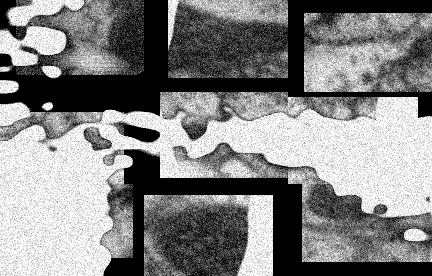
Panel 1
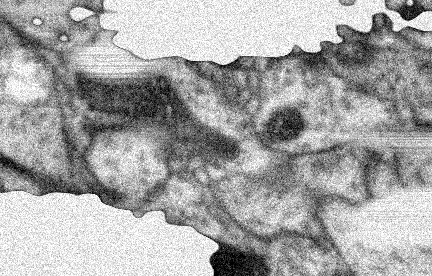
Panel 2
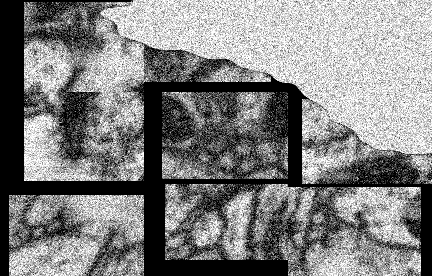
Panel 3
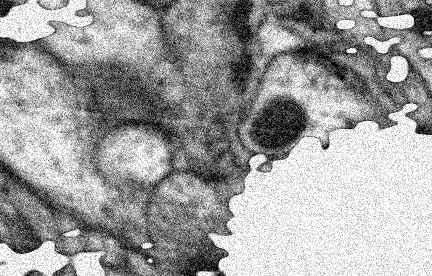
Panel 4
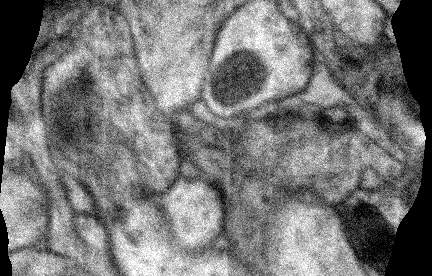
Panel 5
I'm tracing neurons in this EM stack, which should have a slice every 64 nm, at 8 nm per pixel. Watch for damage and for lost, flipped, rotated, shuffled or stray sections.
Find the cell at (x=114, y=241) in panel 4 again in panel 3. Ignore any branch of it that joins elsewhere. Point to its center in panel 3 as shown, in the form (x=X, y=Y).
(x=206, y=231)

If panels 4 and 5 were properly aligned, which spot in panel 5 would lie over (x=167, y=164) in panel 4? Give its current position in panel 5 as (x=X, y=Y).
(x=184, y=184)

